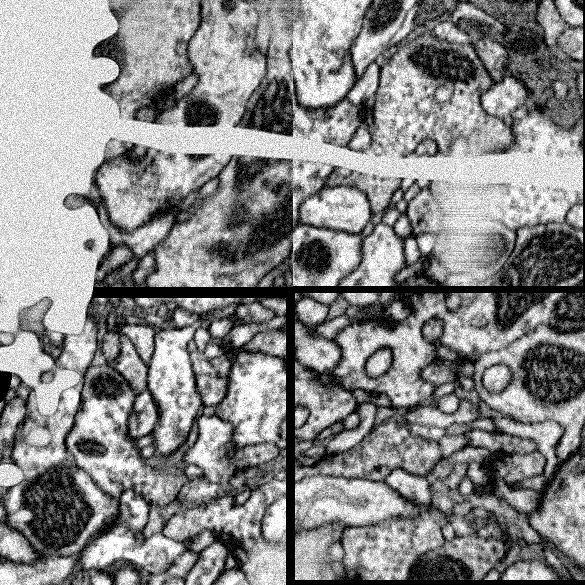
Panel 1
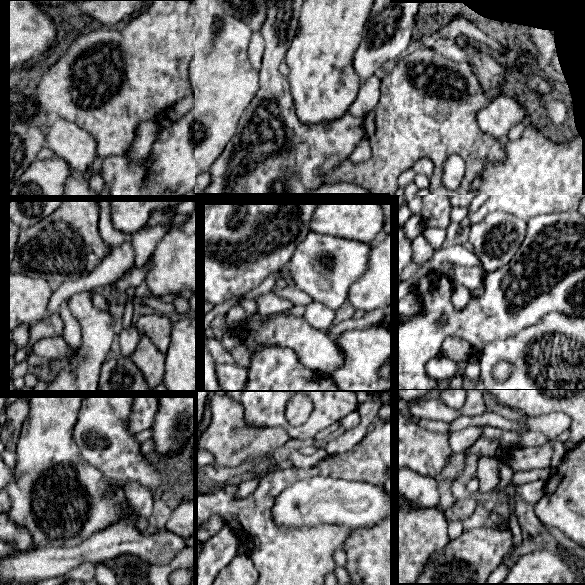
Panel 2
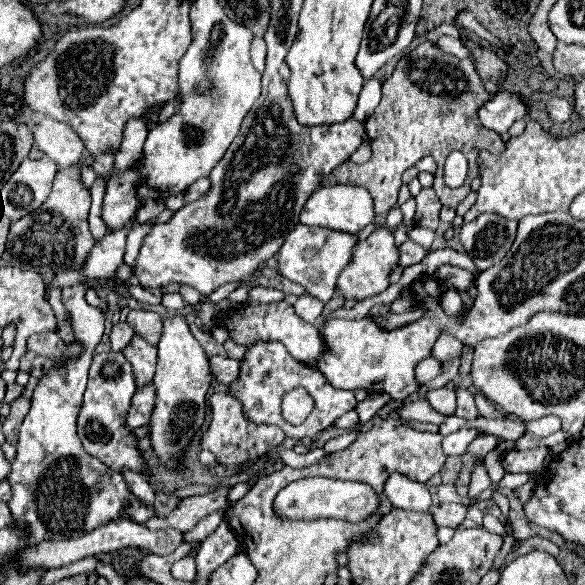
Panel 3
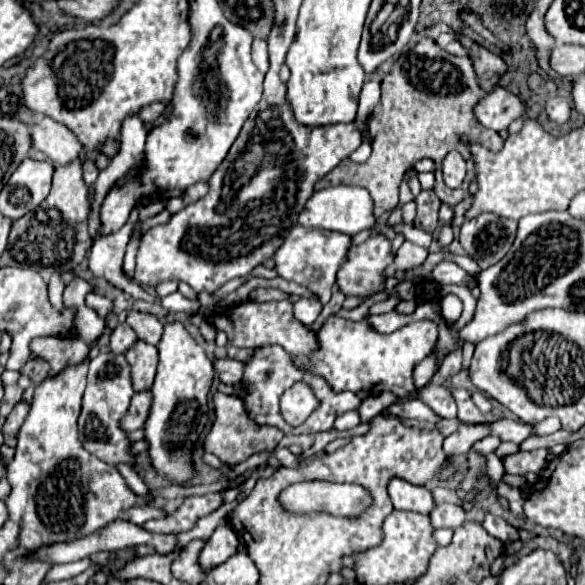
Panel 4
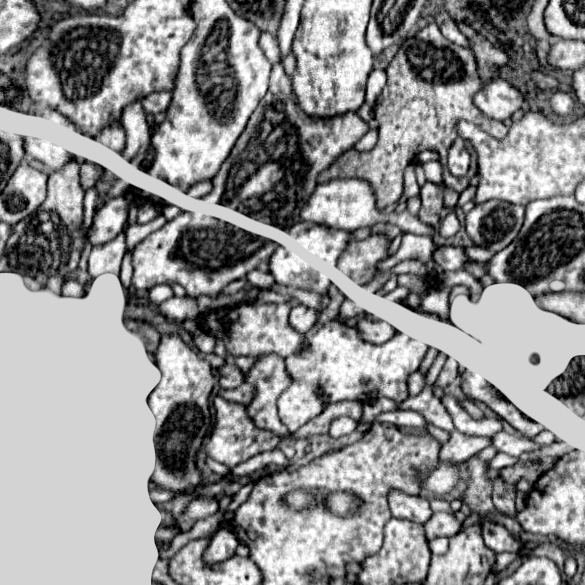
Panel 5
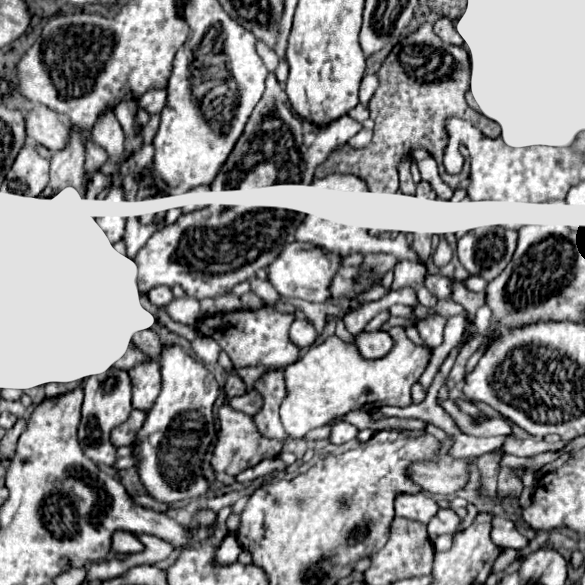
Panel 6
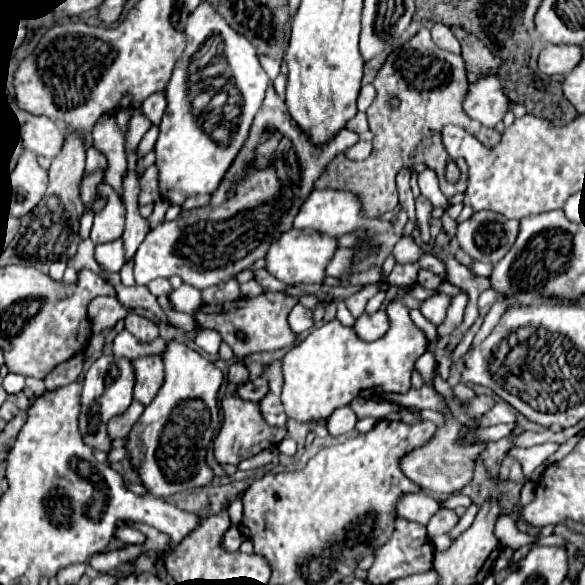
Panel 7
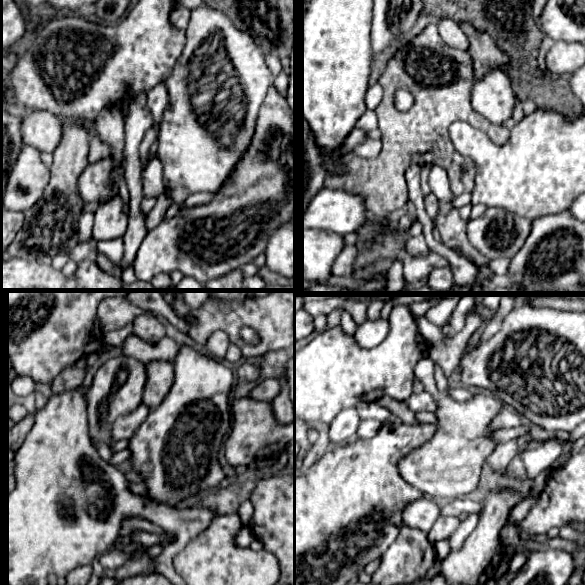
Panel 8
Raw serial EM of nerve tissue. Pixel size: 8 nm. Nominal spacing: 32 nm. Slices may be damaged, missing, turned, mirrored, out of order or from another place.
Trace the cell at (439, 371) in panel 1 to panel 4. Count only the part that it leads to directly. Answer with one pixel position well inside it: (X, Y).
(426, 370)

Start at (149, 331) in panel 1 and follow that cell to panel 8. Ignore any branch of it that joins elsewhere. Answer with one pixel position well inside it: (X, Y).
(146, 327)

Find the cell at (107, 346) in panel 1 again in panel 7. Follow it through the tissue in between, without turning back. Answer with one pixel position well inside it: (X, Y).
(125, 345)

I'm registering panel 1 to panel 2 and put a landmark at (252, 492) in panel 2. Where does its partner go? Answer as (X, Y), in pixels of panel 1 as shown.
(243, 504)

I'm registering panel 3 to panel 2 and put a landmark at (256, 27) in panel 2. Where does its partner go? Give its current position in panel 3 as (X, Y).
(257, 29)

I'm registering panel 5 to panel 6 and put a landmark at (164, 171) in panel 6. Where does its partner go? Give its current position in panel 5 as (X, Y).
(167, 171)

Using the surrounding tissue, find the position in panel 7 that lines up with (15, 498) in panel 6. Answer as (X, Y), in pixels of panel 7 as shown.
(15, 491)

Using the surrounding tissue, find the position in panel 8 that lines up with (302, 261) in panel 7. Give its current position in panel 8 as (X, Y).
(313, 259)

